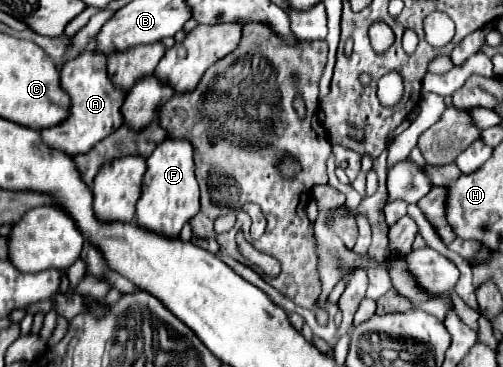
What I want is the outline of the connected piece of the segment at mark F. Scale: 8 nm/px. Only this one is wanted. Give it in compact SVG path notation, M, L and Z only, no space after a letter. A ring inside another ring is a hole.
M166 139L154 149L150 159L146 159L146 165L148 169L142 181L142 195L136 203L136 225L174 239L180 235L180 229L200 211L200 189L194 177L192 145L186 139Z

